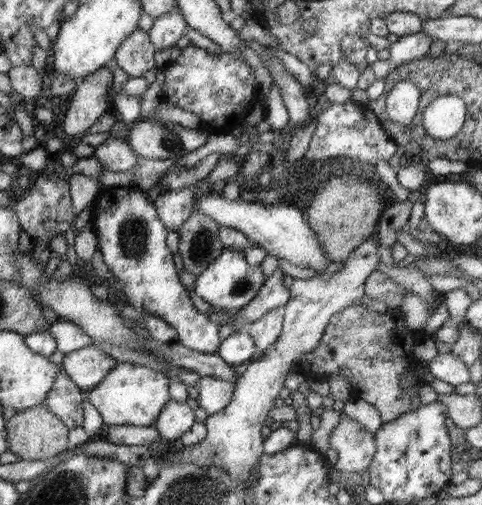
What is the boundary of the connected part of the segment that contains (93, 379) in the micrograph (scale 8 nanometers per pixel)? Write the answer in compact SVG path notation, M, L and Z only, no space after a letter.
M98 346L68 353L60 364L70 380L84 392L96 388L112 372L117 359Z

